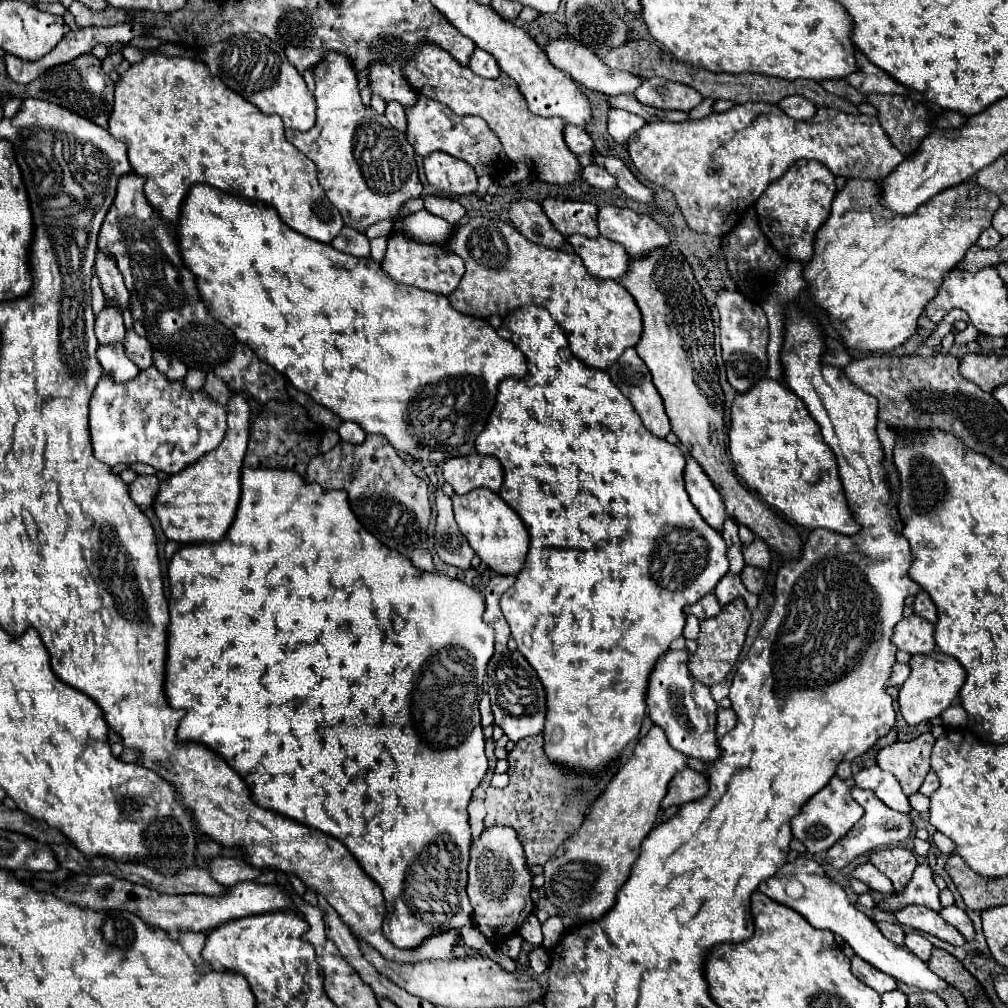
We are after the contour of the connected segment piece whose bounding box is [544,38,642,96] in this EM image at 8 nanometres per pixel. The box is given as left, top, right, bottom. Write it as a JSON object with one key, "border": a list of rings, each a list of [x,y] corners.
{"border":[[[566,38],[550,40],[544,50],[546,50],[548,60],[556,68],[570,74],[574,82],[578,82],[580,86],[584,86],[588,90],[596,90],[606,96],[616,96],[616,94],[634,94],[634,90],[642,84],[642,78],[636,78],[634,74],[624,74],[622,70],[608,68],[592,50],[588,50],[586,46],[580,46],[580,42],[576,42],[576,40],[566,40]]]}

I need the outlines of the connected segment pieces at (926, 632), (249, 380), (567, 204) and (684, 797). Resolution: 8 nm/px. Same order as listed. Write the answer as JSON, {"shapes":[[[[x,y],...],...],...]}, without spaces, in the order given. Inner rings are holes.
{"shapes":[[[[912,614],[906,616],[900,624],[894,628],[892,642],[898,646],[898,650],[904,650],[908,654],[930,654],[934,652],[934,624],[928,620]]],[[[136,174],[120,178],[116,198],[98,234],[98,248],[104,250],[104,254],[112,254],[124,274],[136,334],[148,338],[156,352],[176,356],[188,368],[202,370],[204,374],[212,370],[234,392],[248,398],[254,396],[258,404],[270,400],[288,402],[286,378],[258,360],[246,344],[208,314],[208,306],[204,306],[200,292],[196,290],[196,278],[192,278],[192,272],[180,258],[174,230],[164,226],[144,196],[144,182],[146,180]],[[228,340],[232,340],[232,344],[228,344]]],[[[548,198],[542,202],[542,208],[556,230],[560,230],[564,236],[582,234],[588,238],[596,238],[600,234],[596,226],[598,206],[592,202]]],[[[692,768],[680,770],[668,788],[666,798],[662,800],[662,808],[668,806],[682,806],[686,802],[694,802],[708,794],[708,778],[694,772]]]]}

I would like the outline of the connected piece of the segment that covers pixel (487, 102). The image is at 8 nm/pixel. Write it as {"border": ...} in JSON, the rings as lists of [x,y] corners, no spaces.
{"border":[[[422,44],[416,56],[404,66],[404,72],[410,84],[422,96],[446,104],[454,114],[484,118],[490,130],[500,138],[506,156],[512,162],[526,164],[530,168],[530,174],[534,174],[538,180],[558,186],[568,186],[576,180],[582,180],[582,164],[564,142],[564,120],[532,114],[516,82],[512,82],[512,78],[506,74],[500,74],[496,80],[480,78],[470,68],[460,66],[448,52],[434,44]]]}

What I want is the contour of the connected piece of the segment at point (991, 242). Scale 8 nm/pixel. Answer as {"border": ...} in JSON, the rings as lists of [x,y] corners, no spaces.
{"border":[[[986,228],[982,234],[980,234],[980,238],[978,238],[978,246],[980,248],[994,248],[998,242],[1000,242],[1000,234],[994,230],[994,228]]]}

